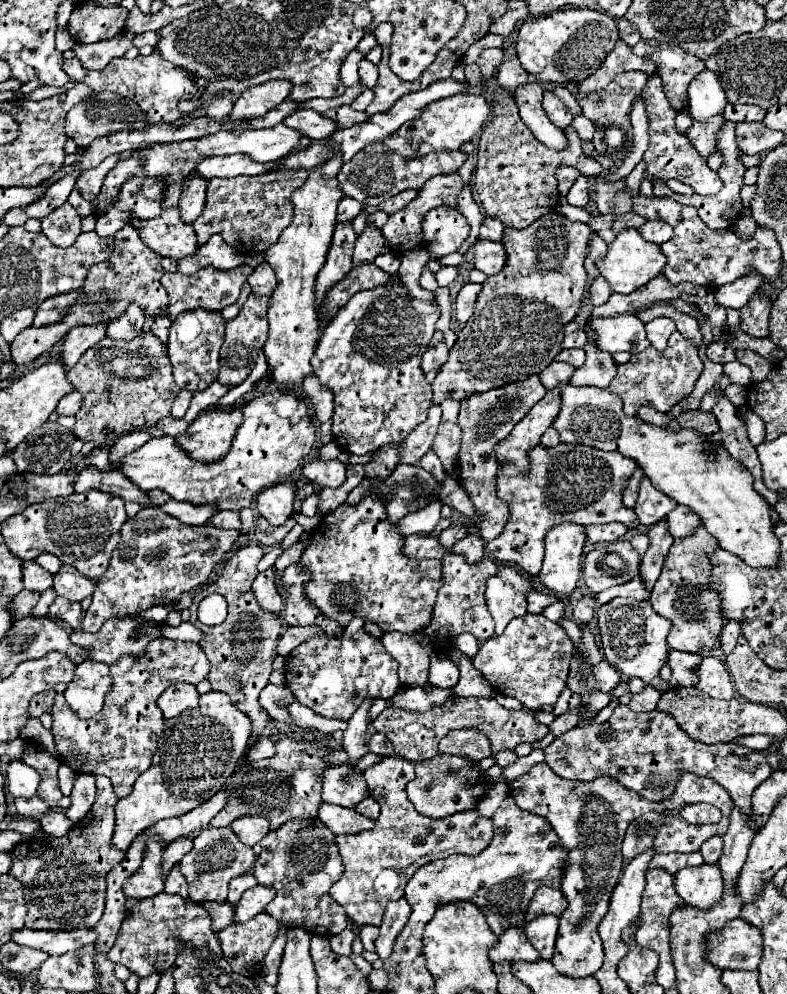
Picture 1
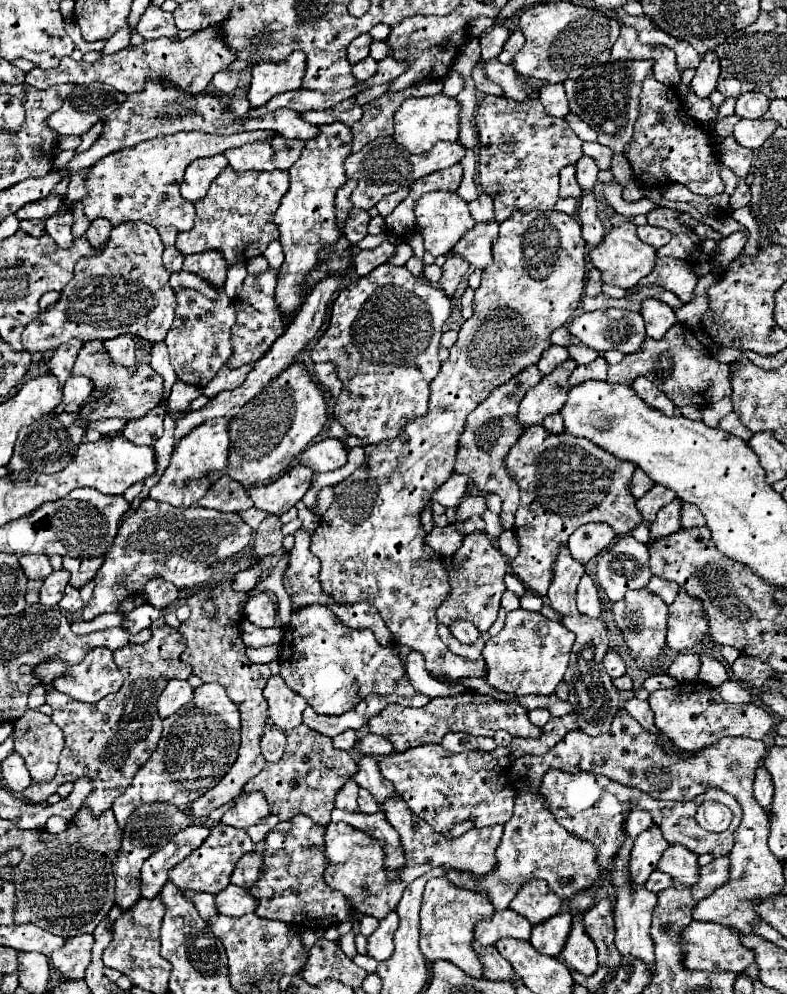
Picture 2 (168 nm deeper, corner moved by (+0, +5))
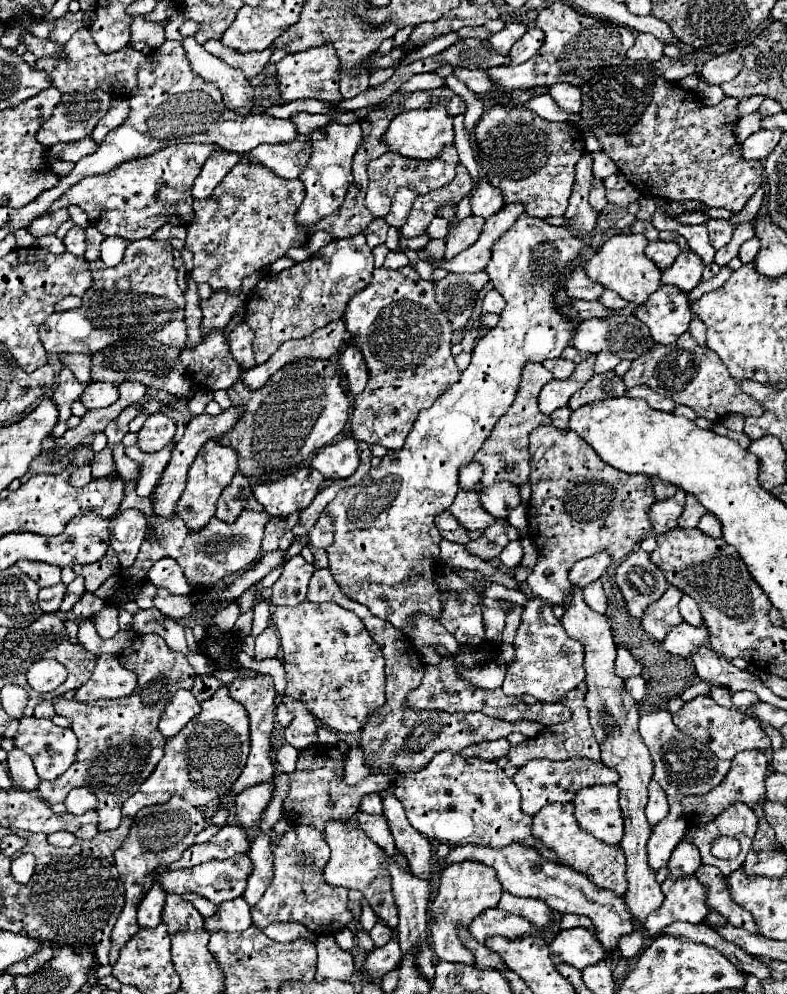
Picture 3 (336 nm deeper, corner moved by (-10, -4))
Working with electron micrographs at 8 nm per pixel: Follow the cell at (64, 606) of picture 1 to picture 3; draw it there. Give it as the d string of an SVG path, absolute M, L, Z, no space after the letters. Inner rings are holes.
M85 592L83 596L81 596L81 600L73 606L73 610L71 610L71 614L75 616L75 618L79 618L79 620L87 620L87 618L91 618L93 614L97 614L101 608L103 608L103 600L101 598L97 598L95 594L89 594L89 592Z

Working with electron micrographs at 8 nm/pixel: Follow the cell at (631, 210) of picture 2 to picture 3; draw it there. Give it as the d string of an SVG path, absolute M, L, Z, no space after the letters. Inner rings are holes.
M683 212L679 216L675 216L675 220L679 224L685 224L685 226L693 226L693 224L707 224L707 216L701 214L701 212Z

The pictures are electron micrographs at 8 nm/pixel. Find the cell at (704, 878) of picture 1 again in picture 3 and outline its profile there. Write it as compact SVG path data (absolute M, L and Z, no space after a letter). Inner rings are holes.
M681 840L677 848L673 850L673 856L667 864L669 878L683 878L683 876L693 876L697 868L701 866L701 856L697 846L693 846L687 840Z

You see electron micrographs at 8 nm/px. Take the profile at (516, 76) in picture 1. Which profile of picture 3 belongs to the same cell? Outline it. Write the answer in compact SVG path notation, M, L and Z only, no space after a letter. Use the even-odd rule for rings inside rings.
M539 28L527 30L527 34L513 44L511 54L509 54L511 62L509 62L507 66L517 66L517 64L521 64L521 62L527 62L527 60L541 48L543 38L545 38L545 36L543 36L543 32L541 32Z

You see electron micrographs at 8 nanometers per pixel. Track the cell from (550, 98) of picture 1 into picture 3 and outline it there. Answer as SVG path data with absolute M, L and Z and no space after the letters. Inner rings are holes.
M553 84L549 88L549 96L557 102L557 106L569 114L581 112L581 90L569 84Z

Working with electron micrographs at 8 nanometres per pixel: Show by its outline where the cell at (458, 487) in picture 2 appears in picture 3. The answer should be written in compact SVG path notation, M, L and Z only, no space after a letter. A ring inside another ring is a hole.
M471 462L471 464L467 464L461 472L459 472L459 486L463 488L463 490L475 490L477 488L477 484L479 484L479 480L481 480L481 476L483 476L483 468L479 466L479 464L475 464L475 462Z

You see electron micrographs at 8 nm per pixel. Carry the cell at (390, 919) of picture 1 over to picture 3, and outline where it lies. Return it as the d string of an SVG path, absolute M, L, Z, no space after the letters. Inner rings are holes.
M391 938L385 946L375 948L375 950L367 956L363 970L365 970L365 972L371 972L373 978L381 978L383 974L387 974L387 972L391 972L393 968L397 968L399 962L401 962L399 940L397 940L397 938Z

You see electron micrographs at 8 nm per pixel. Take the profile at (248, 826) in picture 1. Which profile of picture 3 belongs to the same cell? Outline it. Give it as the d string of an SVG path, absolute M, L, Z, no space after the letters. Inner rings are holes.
M257 784L255 788L249 788L237 796L235 802L235 816L241 828L257 828L265 808L271 802L271 786L269 784Z

